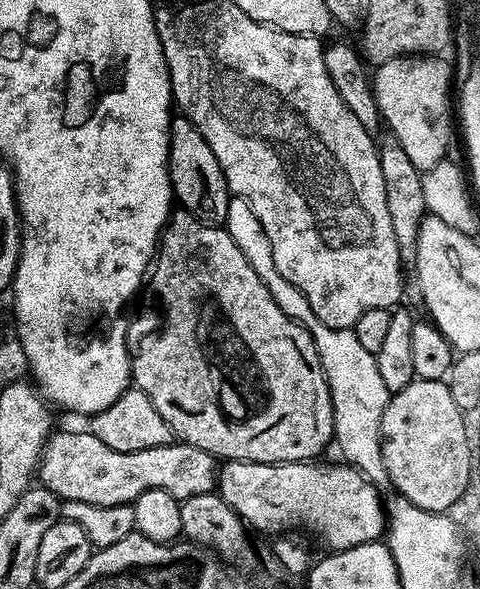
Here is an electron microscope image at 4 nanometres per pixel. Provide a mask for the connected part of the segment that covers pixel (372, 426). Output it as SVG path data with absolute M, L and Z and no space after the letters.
M231 198L224 226L232 241L236 241L236 249L240 249L248 265L256 269L256 277L260 277L268 293L272 293L276 305L280 305L280 309L284 309L284 313L312 337L320 365L326 374L326 383L330 387L330 400L334 406L333 442L336 447L338 443L338 451L343 455L341 458L357 469L379 492L389 492L392 484L382 452L382 418L392 393L380 377L377 358L368 353L364 345L360 345L360 340L351 328L324 325L324 321L312 313L312 305L308 305L304 293L300 293L292 281L284 281L284 277L280 277L280 269L276 269L276 260L272 258L272 244L264 233L264 225L256 221L256 213L252 213L252 205L248 200Z

